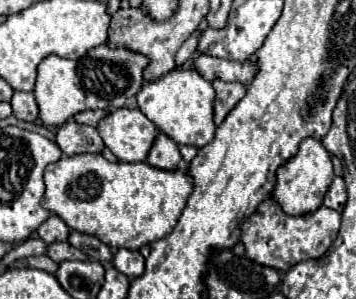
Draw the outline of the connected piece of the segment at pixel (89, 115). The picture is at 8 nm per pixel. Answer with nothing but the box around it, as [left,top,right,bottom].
[74,110,110,126]

